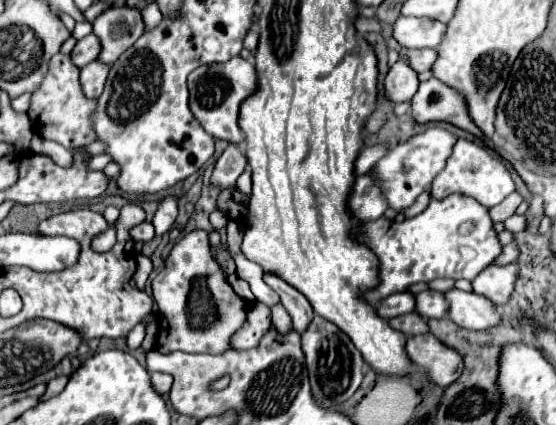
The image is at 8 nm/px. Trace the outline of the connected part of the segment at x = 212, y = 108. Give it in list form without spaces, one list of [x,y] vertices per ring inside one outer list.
[[[234,56],[230,62],[224,64],[208,64],[196,68],[188,76],[188,90],[190,90],[190,110],[200,120],[204,130],[214,138],[228,140],[232,144],[244,142],[244,132],[238,126],[238,114],[242,102],[252,96],[258,88],[256,66],[244,60],[242,56]]]

